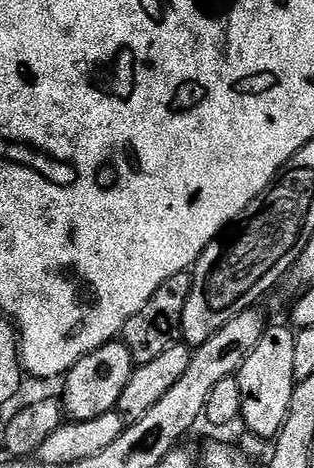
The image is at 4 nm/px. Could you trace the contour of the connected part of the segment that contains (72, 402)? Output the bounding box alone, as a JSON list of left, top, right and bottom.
[61,341,133,421]

